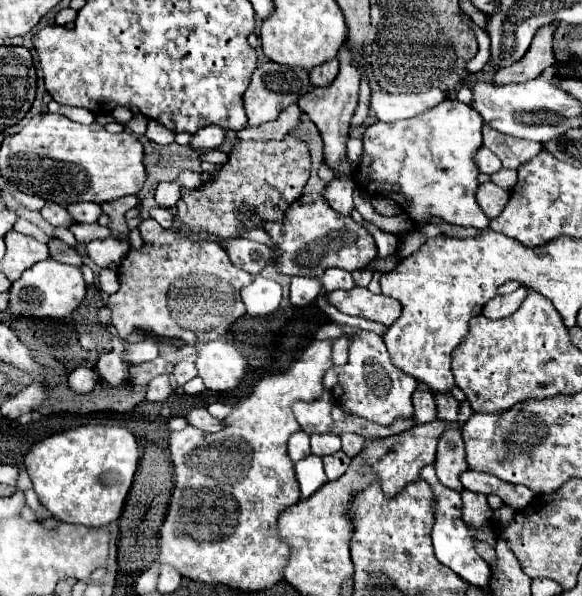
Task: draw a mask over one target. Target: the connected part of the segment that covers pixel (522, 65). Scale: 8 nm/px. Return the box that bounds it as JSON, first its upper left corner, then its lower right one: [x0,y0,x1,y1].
[493,24,555,86]

